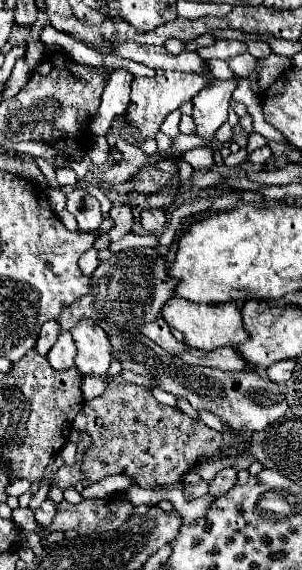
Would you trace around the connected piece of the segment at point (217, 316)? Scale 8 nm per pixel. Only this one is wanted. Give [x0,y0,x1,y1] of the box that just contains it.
[162,297,250,351]

